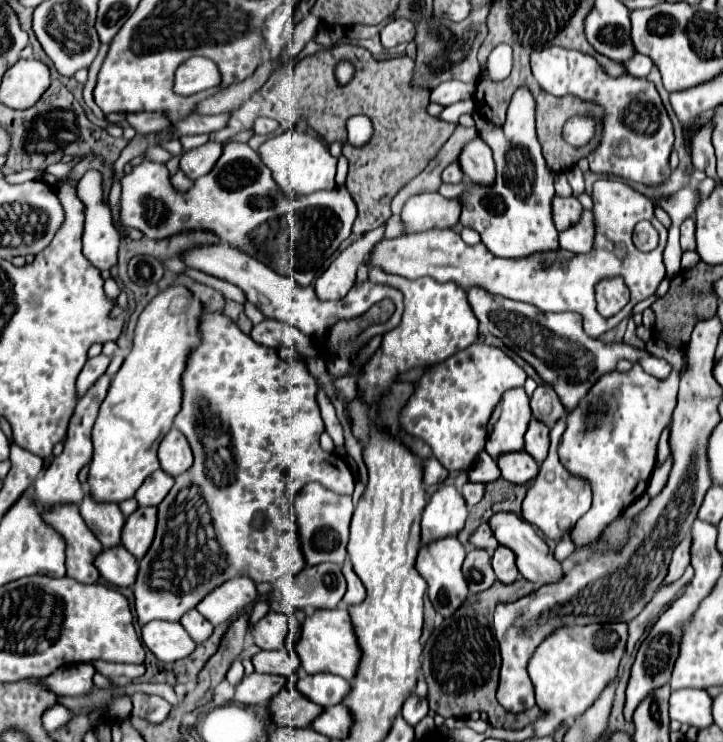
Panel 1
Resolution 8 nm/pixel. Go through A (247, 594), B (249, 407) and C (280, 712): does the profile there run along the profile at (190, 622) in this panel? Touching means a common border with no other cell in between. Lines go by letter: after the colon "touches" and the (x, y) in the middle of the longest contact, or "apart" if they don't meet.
A: touches (205, 617)
B: touches (186, 612)
C: apart

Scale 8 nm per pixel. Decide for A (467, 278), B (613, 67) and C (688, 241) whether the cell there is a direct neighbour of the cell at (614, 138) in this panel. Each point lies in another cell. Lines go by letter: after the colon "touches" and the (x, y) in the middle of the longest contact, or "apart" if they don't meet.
A: touches (614, 177)
B: touches (612, 75)
C: apart

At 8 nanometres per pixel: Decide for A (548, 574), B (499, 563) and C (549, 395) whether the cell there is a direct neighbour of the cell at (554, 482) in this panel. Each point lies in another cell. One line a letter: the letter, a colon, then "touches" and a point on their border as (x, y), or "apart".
A: touches (534, 526)
B: apart
C: touches (556, 421)

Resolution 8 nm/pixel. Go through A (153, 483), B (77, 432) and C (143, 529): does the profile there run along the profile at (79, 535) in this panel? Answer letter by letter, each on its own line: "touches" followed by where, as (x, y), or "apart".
A: apart
B: touches (59, 505)
C: apart

